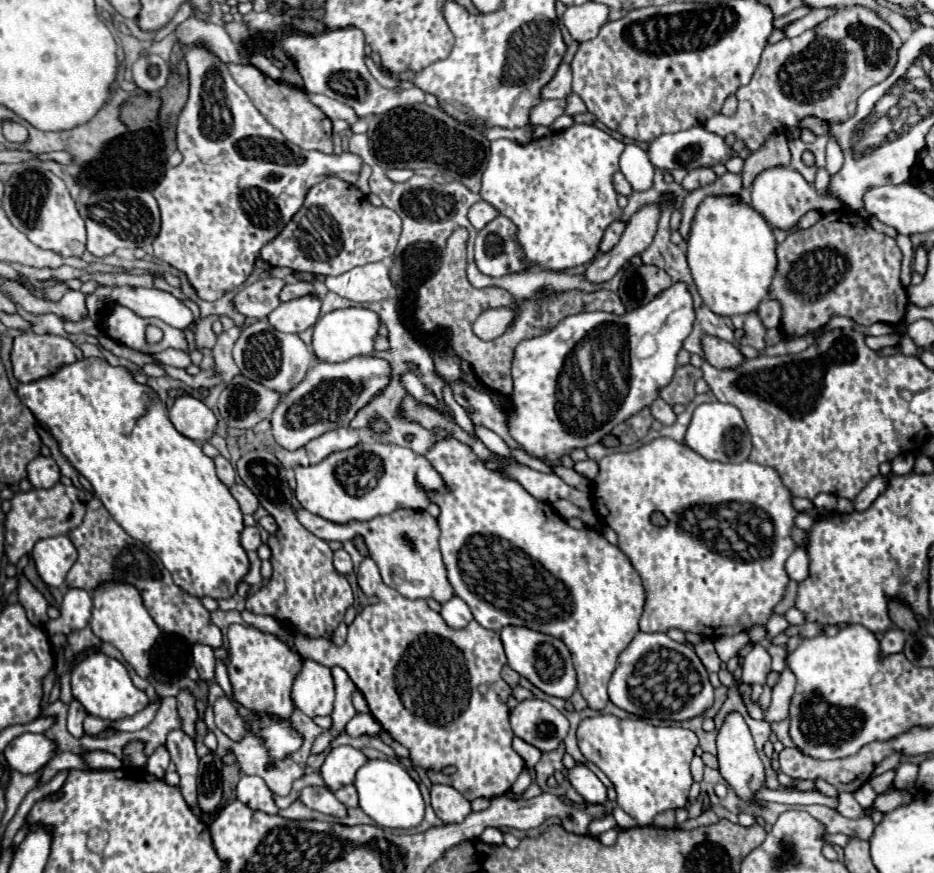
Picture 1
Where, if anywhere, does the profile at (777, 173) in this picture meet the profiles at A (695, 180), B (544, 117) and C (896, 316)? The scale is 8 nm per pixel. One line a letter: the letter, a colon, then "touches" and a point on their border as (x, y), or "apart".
A: apart
B: apart
C: touches (832, 211)

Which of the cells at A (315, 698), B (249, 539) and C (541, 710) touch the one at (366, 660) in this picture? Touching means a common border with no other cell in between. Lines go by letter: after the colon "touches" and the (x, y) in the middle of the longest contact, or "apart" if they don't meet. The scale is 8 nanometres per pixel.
A: touches (317, 662)
B: apart
C: touches (510, 723)

